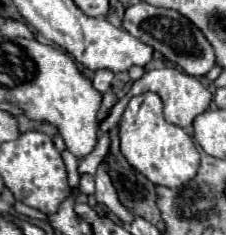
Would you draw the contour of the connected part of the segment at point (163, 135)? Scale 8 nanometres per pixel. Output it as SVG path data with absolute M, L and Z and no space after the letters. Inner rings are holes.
M155 92L133 96L119 122L121 152L127 162L157 186L177 188L187 184L199 168L199 152L183 128L165 122L163 102Z

